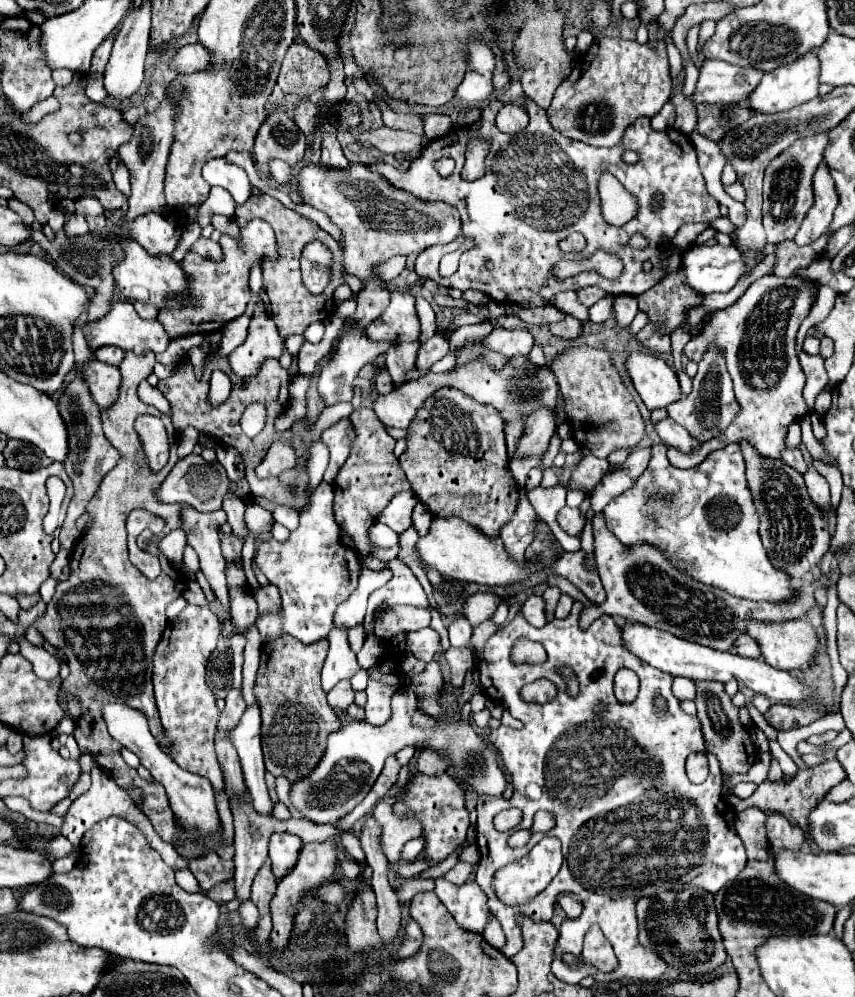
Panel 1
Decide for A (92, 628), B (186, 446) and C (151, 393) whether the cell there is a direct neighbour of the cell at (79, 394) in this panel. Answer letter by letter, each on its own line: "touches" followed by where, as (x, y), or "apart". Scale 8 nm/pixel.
A: touches (112, 447)
B: apart
C: apart

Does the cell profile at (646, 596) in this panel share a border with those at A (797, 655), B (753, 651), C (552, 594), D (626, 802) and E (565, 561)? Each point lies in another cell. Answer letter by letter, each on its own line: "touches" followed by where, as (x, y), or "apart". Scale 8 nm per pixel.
A: touches (769, 622)
B: touches (736, 640)
C: apart
D: touches (594, 620)
E: touches (603, 588)

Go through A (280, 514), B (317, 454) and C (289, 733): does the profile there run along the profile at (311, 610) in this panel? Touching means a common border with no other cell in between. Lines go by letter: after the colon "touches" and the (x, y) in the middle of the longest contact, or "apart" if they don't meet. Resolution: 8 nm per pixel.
A: touches (299, 522)
B: touches (315, 487)
C: touches (295, 638)

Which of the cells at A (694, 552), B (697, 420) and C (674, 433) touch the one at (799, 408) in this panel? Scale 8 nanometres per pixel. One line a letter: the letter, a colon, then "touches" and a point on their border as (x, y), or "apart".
A: touches (701, 461)
B: touches (732, 389)
C: touches (681, 450)

